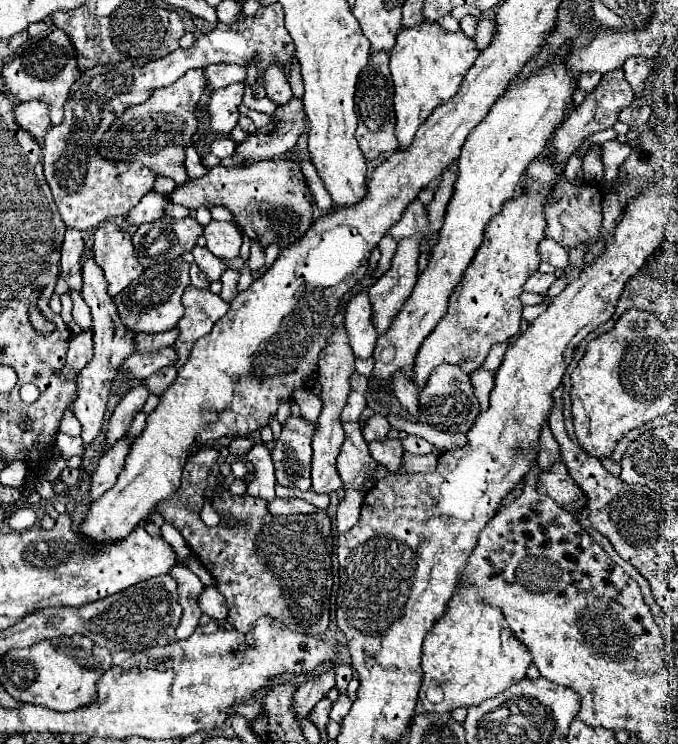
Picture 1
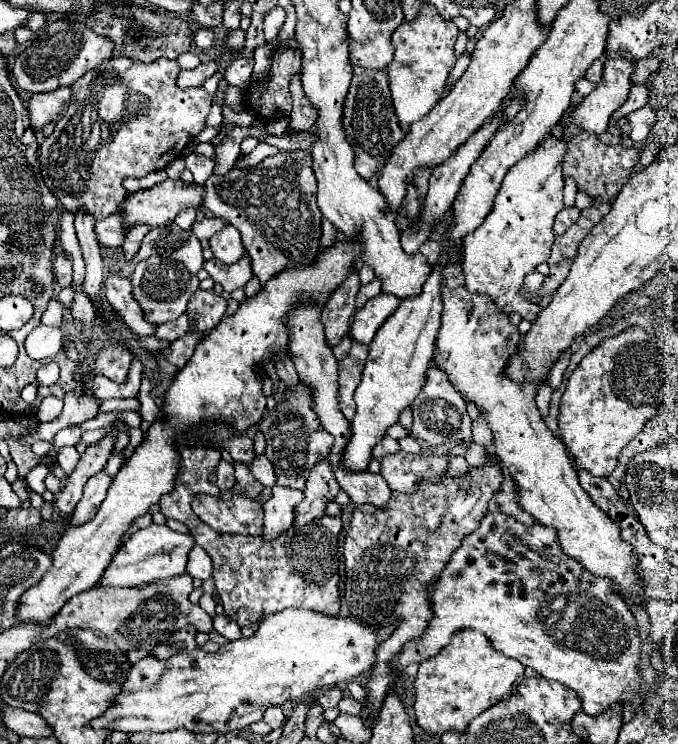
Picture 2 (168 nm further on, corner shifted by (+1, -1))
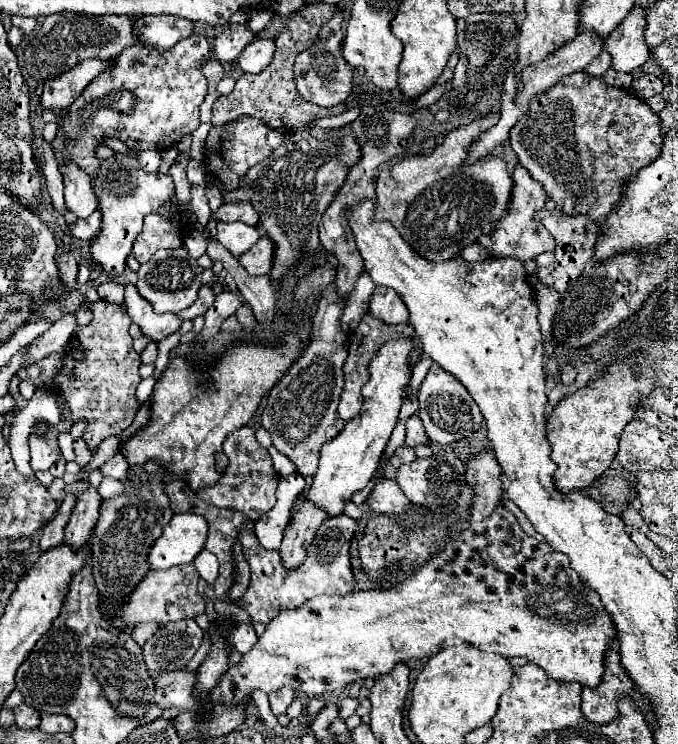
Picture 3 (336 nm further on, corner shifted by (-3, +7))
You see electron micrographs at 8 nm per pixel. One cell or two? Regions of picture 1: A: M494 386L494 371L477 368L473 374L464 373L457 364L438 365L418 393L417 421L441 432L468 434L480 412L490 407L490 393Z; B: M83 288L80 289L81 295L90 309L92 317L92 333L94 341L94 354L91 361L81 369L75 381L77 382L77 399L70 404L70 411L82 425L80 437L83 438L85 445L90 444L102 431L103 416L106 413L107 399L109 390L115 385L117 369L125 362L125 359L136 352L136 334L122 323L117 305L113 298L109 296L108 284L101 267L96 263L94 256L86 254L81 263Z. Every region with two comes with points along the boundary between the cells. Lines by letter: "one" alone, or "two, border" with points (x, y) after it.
A: two, border (470, 374), (469, 379), (472, 384), (472, 393), (476, 398), (480, 411)
B: one

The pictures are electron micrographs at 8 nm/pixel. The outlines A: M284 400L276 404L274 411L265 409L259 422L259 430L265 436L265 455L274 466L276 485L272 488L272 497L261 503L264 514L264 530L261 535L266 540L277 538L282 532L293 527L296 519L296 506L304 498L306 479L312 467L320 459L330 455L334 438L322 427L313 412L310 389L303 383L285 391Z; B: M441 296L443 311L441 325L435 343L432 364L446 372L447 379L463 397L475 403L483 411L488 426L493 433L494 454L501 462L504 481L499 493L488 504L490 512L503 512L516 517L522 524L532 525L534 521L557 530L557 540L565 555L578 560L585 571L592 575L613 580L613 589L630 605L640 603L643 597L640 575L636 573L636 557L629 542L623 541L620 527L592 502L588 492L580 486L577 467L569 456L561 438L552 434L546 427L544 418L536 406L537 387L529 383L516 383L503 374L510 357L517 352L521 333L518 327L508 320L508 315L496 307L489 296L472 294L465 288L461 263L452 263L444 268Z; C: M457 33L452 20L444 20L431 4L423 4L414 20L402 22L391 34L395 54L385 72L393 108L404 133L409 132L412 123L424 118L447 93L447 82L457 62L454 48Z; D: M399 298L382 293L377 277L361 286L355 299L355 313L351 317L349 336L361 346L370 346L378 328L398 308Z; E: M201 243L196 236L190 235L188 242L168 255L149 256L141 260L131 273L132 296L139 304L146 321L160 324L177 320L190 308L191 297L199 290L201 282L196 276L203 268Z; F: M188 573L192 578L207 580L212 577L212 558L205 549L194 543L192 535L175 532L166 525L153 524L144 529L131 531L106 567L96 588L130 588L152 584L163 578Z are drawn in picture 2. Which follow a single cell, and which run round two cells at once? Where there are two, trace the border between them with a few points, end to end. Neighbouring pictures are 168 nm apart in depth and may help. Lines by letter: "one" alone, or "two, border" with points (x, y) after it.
A: two, border (276, 485), (279, 484), (302, 491)
B: two, border (502, 467), (507, 470), (515, 482), (519, 504), (535, 520)
C: one
D: two, border (381, 293), (371, 297), (355, 311)
E: one
F: two, border (194, 543), (187, 553), (185, 571)

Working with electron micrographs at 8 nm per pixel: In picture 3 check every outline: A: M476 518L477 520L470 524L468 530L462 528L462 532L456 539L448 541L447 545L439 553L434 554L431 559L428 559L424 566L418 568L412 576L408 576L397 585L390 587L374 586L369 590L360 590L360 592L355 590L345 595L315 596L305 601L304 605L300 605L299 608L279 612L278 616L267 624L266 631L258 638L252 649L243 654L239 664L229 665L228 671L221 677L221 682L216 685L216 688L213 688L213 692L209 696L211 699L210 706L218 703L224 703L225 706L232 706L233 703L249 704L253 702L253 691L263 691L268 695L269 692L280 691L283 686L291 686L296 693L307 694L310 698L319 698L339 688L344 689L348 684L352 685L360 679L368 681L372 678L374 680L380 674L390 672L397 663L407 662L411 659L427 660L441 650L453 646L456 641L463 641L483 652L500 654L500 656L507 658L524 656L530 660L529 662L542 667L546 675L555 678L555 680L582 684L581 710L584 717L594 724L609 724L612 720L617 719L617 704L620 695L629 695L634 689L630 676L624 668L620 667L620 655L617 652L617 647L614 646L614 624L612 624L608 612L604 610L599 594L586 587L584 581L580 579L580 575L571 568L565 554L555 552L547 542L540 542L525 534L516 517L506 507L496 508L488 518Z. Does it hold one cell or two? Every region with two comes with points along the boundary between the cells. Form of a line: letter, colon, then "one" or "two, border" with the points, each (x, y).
A: two, border (613, 644), (611, 643), (603, 654), (603, 672), (600, 681), (594, 687), (582, 686)

